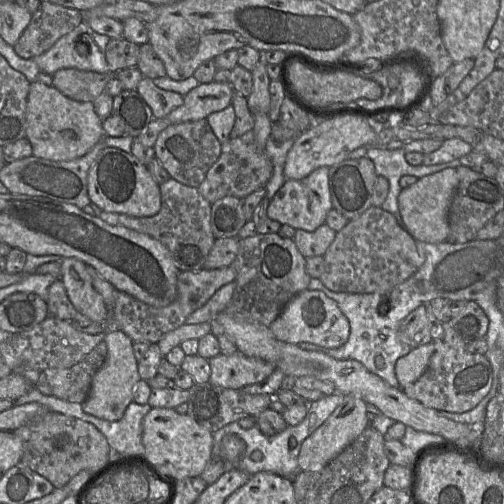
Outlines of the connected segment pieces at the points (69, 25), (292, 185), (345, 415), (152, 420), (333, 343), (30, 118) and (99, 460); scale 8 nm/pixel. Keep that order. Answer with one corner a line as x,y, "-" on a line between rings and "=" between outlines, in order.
41,1
39,8
32,13
30,23
13,46
16,54
24,59
34,58
48,51
62,36
71,32
83,22
81,11
67,8
49,1
=
322,166
300,180
285,180
269,202
268,217
295,230
301,229
308,232
316,230
325,223
328,212
333,208
329,191
328,172
329,167
=
344,396
343,402
302,443
298,454
301,471
319,471
338,456
369,426
366,402
357,396
=
151,408
142,422
142,444
145,448
145,460
156,469
177,480
199,477
212,459
212,433
200,426
188,414
179,414
172,408
=
308,289
294,296
268,328
280,341
291,344
307,342
330,349
343,346
350,335
349,321
337,304
324,293
=
40,81
30,83
26,109
26,138
32,145
33,155
52,161
70,161
86,154
96,143
104,137
102,121
96,114
92,102
73,100
53,86
=
49,411
38,423
21,426
12,432
22,441
23,455
21,462
32,471
49,480
54,488
65,486
72,477
82,470
90,472
87,480
98,476
104,471
109,460
110,446
108,441
95,426
84,420
62,413

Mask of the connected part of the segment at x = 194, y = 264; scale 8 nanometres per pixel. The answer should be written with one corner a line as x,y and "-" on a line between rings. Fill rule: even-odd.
172,177
159,186
161,209
154,216
133,217
102,211
98,217
109,225
124,226
160,241
172,254
180,272
204,269
205,261
216,239
210,224
211,204
199,193
197,188
184,185

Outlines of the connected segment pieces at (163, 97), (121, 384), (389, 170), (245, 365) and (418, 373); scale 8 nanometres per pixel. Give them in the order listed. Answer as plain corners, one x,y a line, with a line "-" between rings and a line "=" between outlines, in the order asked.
145,76
140,80
136,91
149,105
156,119
167,116
184,102
183,95
163,90
156,86
151,78
=
112,329
104,338
107,345
107,356
95,373
87,399
81,404
85,413
107,421
118,421
133,401
133,391
141,380
137,360
133,353
133,341
121,330
=
369,146
366,157
373,161
376,174
385,177
389,181
389,192
381,209
391,213
401,228
406,231
398,208
398,196
402,191
399,185
400,178
404,175
412,175
419,179
446,168
457,168
461,163
459,159
455,159
447,163
430,166
423,164
412,166
406,161
405,154
406,152
403,148
388,150
377,146
=
239,351
230,356
220,353
209,359
209,365
211,370
209,383
234,390
259,383
275,370
271,363
257,357
245,356
=
431,342
413,349
409,354
397,360
395,375
400,389
416,382
424,374
433,353
434,344

